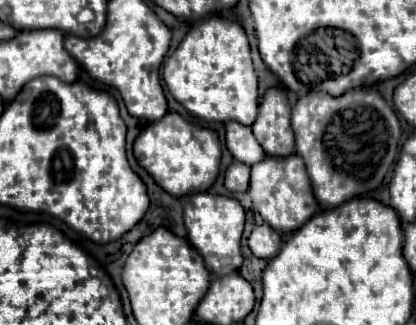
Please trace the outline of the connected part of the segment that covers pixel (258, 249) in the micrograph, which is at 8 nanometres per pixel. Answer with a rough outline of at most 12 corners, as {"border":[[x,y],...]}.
{"border":[[267,223],[249,235],[255,257],[273,259],[281,237]]}

